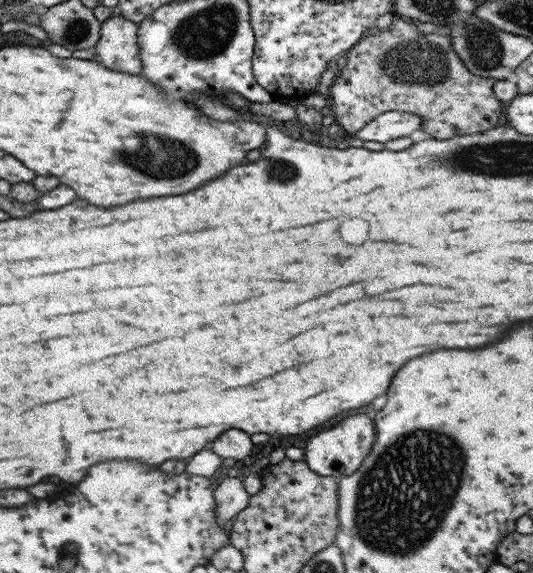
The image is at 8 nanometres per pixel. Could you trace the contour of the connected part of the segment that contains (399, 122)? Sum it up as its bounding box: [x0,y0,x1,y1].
[354,111,423,143]

